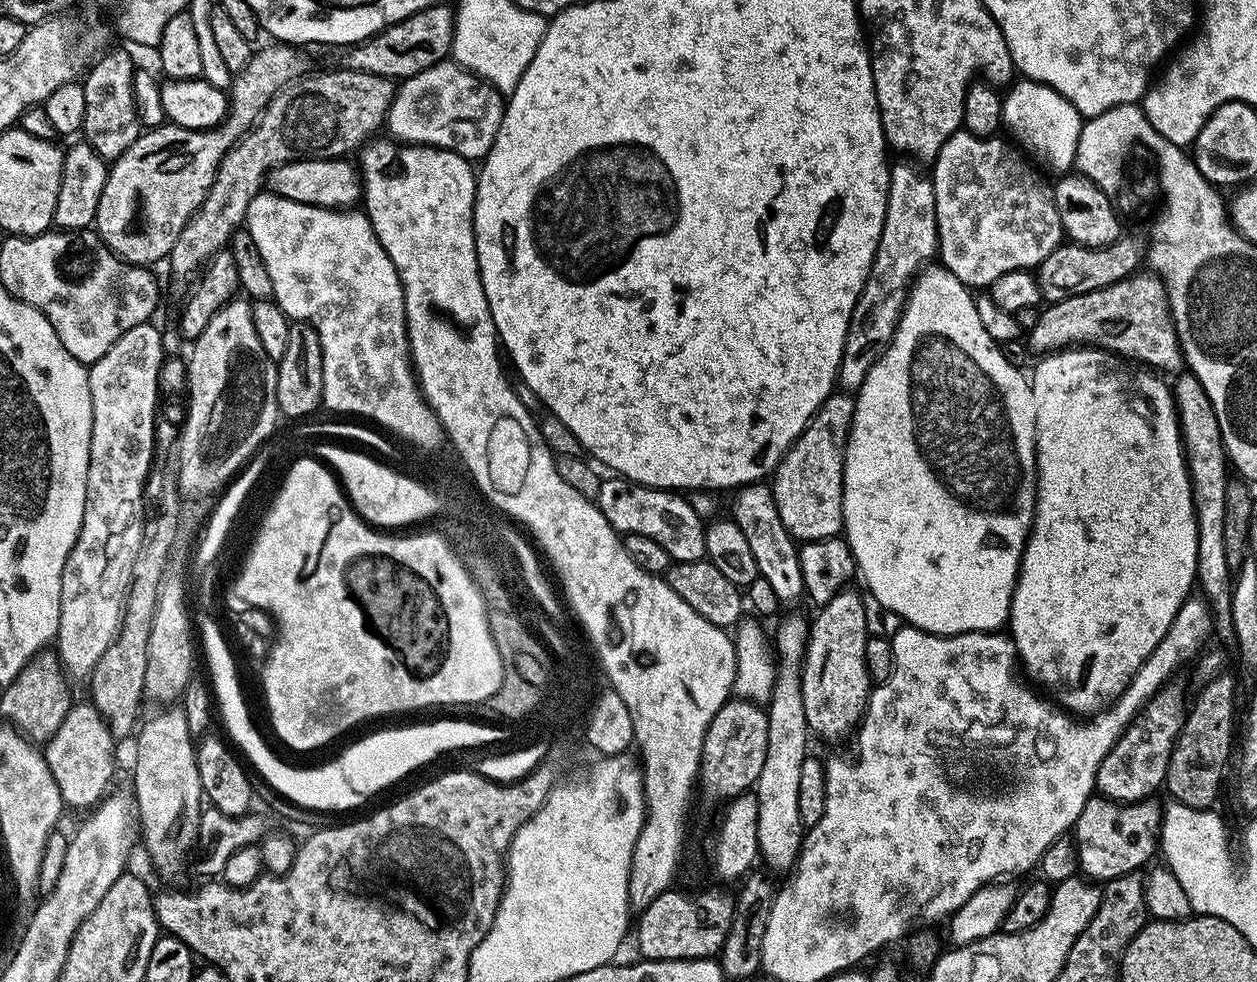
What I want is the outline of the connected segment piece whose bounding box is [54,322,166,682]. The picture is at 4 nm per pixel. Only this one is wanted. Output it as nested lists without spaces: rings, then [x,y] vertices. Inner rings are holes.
[[[155,323],[138,324],[126,330],[112,346],[102,354],[88,368],[88,385],[90,386],[90,402],[92,403],[92,433],[90,434],[90,466],[86,474],[86,506],[82,514],[82,530],[78,530],[78,538],[66,558],[66,566],[62,566],[62,594],[60,595],[60,609],[58,610],[58,630],[54,641],[54,650],[60,657],[60,664],[64,668],[64,675],[69,681],[87,681],[92,675],[94,666],[98,666],[98,658],[106,654],[106,650],[114,642],[124,617],[124,599],[128,597],[130,578],[134,574],[134,558],[138,558],[138,546],[142,546],[144,533],[144,514],[146,511],[146,485],[148,471],[152,465],[152,453],[156,450],[156,418],[158,415],[158,385],[160,383],[160,368],[166,363],[164,338],[161,329],[155,328]]]

